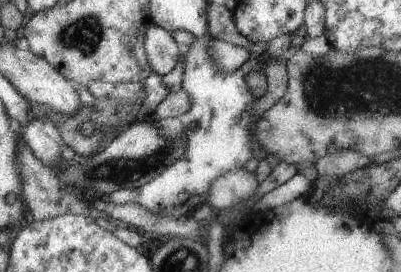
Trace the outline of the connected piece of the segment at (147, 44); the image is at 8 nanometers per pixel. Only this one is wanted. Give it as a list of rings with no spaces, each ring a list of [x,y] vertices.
[[[148,23],[143,48],[151,71],[161,77],[177,64],[183,51],[183,48],[174,41],[171,32],[152,23]]]

